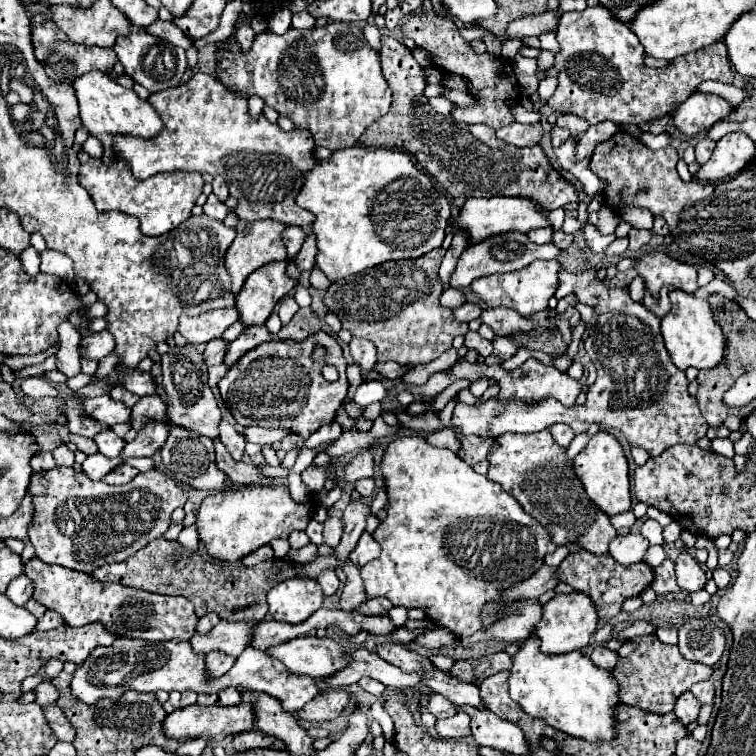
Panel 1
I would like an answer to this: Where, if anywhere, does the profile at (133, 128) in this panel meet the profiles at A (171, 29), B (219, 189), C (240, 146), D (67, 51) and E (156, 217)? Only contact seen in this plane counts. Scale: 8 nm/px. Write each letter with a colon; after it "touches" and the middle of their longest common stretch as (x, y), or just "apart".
A: apart
B: apart
C: touches (139, 136)
D: touches (88, 72)
E: touches (106, 164)

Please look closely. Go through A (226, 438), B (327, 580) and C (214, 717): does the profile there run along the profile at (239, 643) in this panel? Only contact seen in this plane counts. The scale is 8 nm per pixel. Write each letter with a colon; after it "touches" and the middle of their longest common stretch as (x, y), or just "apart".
A: apart
B: apart
C: apart

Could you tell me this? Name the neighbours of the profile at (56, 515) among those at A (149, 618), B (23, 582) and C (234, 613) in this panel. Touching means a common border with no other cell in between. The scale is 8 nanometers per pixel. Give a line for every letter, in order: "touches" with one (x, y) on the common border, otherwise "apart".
A: touches (62, 566)
B: apart
C: touches (128, 557)

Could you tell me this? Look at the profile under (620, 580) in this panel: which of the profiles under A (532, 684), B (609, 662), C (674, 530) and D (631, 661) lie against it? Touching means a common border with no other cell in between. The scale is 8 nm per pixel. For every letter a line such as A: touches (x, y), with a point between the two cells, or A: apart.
A: apart
B: apart
C: apart
D: apart

